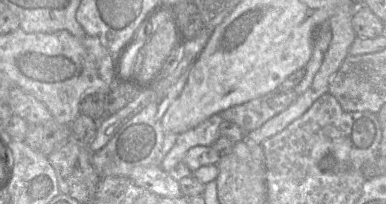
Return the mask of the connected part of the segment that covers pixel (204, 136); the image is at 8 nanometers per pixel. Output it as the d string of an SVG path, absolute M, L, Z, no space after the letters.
M213 114L198 126L178 135L174 145L162 160L161 167L169 171L183 160L186 152L194 146L211 146L219 137L219 126L223 119Z

